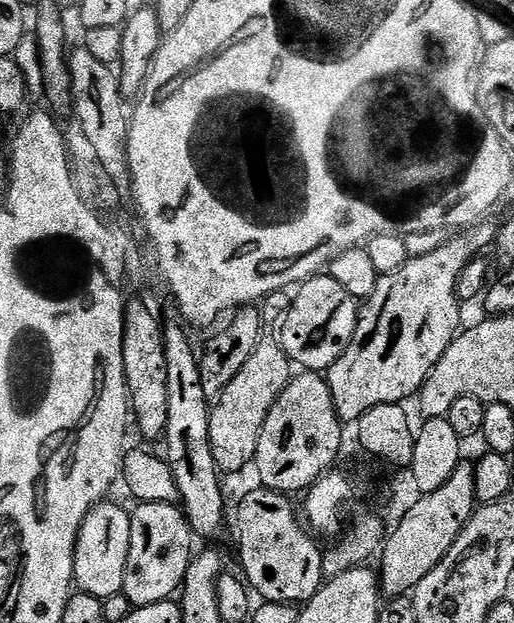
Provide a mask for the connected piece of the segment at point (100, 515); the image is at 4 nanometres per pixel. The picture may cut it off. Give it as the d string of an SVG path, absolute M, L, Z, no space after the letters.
M111 503L96 504L91 509L81 526L75 547L74 587L102 601L122 593L125 582L125 558L129 558L131 537L131 512Z

